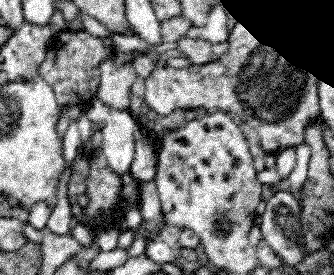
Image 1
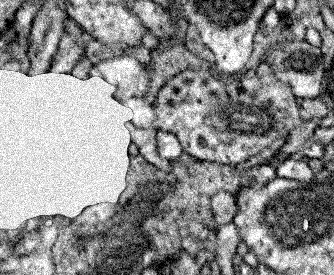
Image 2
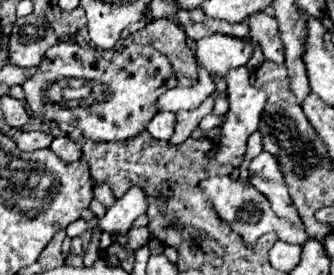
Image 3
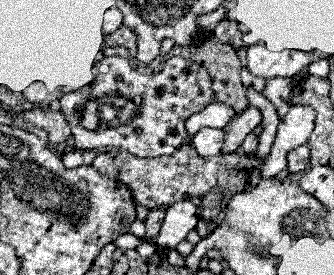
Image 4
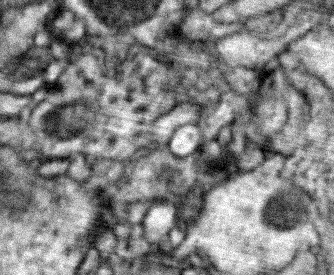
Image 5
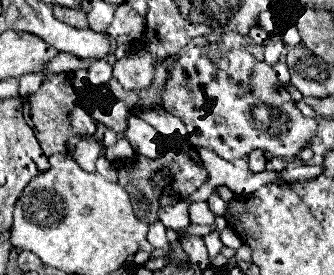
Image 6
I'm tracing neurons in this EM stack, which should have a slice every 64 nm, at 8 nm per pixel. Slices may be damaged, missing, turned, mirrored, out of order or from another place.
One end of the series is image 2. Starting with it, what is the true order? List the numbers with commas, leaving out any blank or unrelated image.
2, 3, 4, 5, 6, 1

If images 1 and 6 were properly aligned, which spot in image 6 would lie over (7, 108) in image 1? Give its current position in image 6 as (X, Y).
(40, 194)

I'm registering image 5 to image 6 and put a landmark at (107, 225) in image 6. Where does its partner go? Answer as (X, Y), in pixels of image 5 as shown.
(226, 225)

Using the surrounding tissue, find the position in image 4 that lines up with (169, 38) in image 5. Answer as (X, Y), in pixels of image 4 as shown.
(203, 39)

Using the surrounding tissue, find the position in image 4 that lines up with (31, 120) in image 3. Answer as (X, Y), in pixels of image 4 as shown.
(76, 139)

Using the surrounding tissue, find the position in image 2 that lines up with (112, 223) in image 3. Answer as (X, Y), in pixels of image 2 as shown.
(211, 247)

